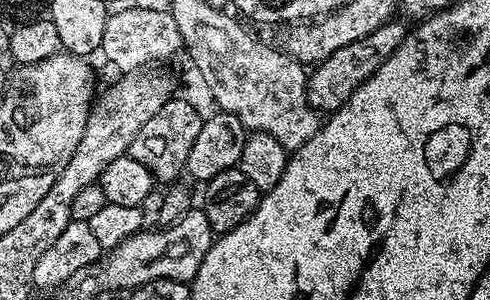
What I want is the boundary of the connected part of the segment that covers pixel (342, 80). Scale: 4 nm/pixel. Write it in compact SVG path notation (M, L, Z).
M393 18L385 26L373 30L373 34L365 34L365 38L357 38L357 42L349 42L349 46L341 46L341 50L329 54L329 58L310 69L307 77L308 102L320 114L330 114L345 106L351 95L397 51L408 31L408 25L402 19Z

